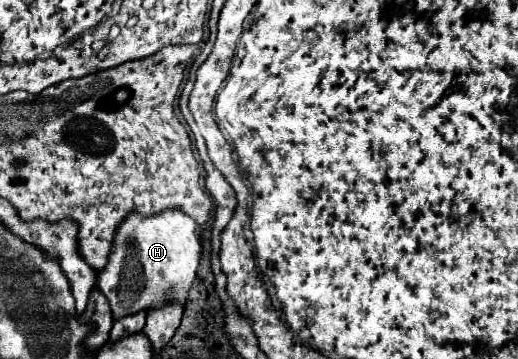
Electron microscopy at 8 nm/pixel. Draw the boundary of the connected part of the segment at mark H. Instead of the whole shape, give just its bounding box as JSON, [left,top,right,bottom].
[98,209,200,321]

